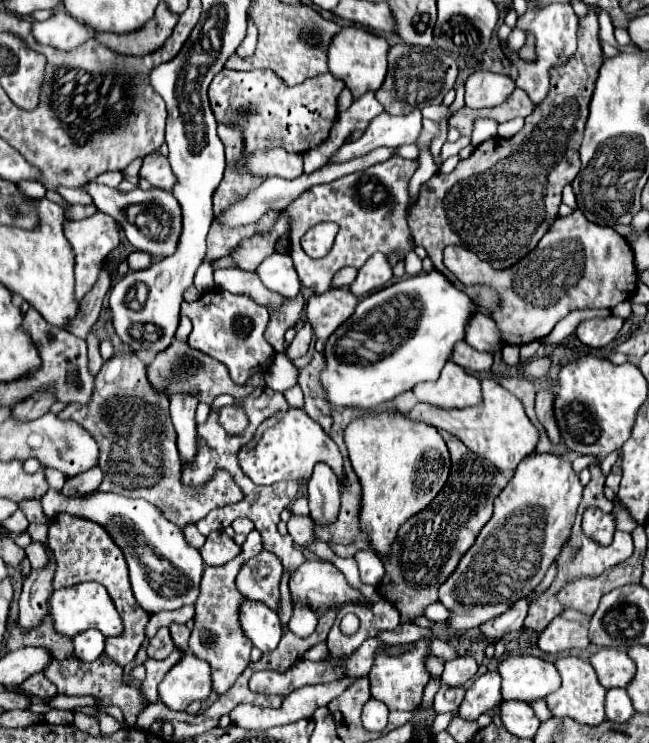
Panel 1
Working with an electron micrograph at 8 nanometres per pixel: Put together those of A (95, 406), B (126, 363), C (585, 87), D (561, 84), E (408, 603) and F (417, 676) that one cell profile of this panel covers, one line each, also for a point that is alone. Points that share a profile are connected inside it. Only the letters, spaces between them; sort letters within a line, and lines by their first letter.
A B
C D
E
F

